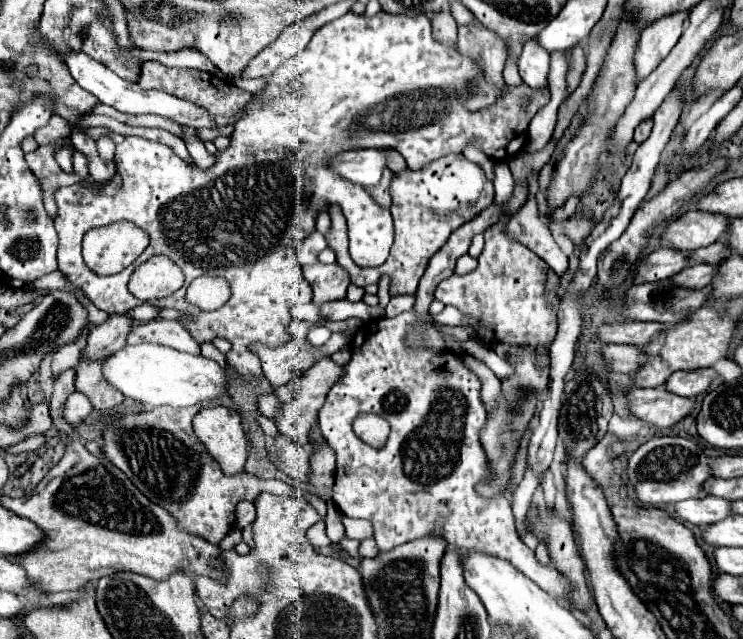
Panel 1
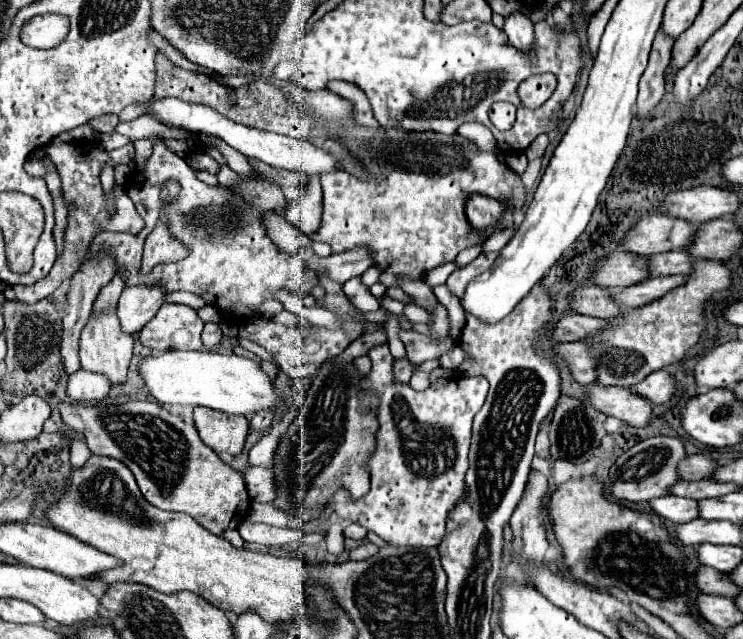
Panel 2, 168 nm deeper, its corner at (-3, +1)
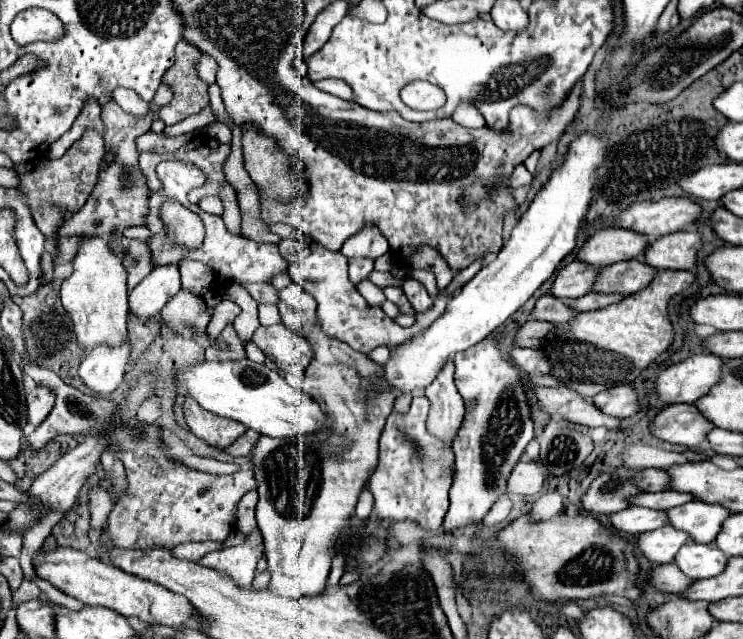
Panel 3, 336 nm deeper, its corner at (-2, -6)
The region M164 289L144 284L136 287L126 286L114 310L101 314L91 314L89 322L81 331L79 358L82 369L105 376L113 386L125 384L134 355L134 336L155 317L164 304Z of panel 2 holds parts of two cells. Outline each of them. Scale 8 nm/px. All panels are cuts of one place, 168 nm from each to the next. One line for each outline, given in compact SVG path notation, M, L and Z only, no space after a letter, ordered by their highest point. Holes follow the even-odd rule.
M144 284L126 286L115 308L122 333L135 336L164 304L164 289Z
M115 309L101 314L92 313L80 335L80 365L82 369L105 376L112 386L124 385L134 355L134 343L134 336L122 333Z

